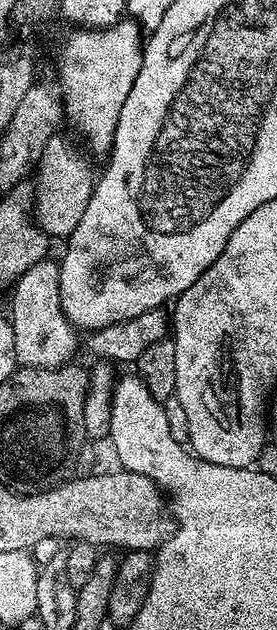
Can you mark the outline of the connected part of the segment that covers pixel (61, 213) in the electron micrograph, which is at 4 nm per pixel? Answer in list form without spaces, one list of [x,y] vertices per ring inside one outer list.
[[[56,134],[49,138],[33,172],[35,223],[45,226],[47,235],[52,238],[71,236],[73,230],[81,226],[81,217],[85,210],[89,210],[89,198],[95,189],[97,172],[96,169],[95,172],[91,169],[92,157],[80,148],[69,137]]]

